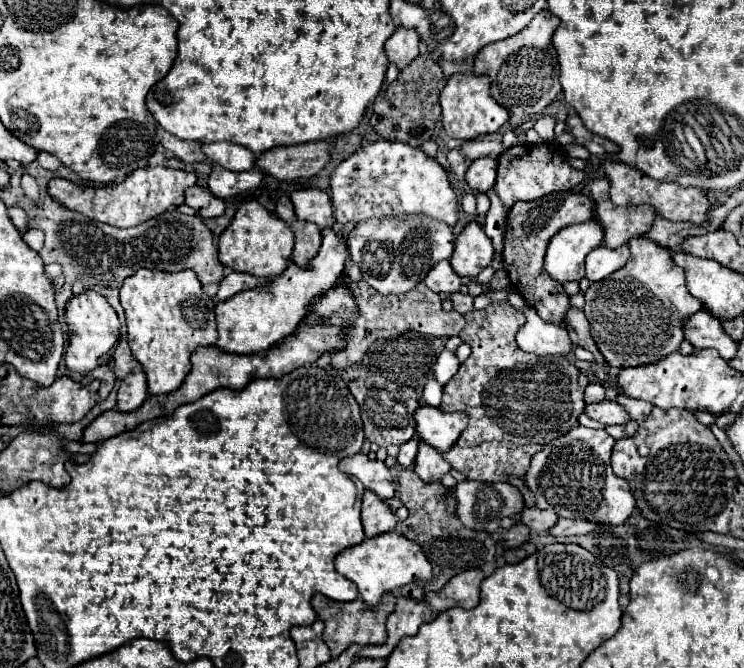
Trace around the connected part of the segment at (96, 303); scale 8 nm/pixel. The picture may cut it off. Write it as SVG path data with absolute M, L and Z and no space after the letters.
M82 291L78 295L72 295L70 301L66 303L66 313L64 313L66 325L68 325L68 349L66 349L66 367L72 373L88 373L96 369L100 363L104 363L114 345L118 343L120 337L120 321L112 305L98 295L96 291Z

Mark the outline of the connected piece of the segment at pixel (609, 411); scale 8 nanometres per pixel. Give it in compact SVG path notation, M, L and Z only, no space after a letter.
M608 399L586 405L584 413L590 419L594 419L594 421L598 421L602 425L624 425L624 423L630 421L628 413L618 403L616 401L608 401Z

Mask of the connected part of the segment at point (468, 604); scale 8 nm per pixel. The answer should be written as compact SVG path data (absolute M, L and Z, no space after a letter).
M470 569L450 579L446 587L442 587L442 591L432 591L430 595L424 595L424 597L436 613L446 611L450 607L472 609L480 601L478 589L482 579L484 579L484 573L480 569Z

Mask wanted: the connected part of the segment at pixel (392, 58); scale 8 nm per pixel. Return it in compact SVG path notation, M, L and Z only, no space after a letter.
M398 29L384 45L386 57L390 63L394 63L400 71L412 63L414 57L420 55L420 41L418 33L414 29Z

